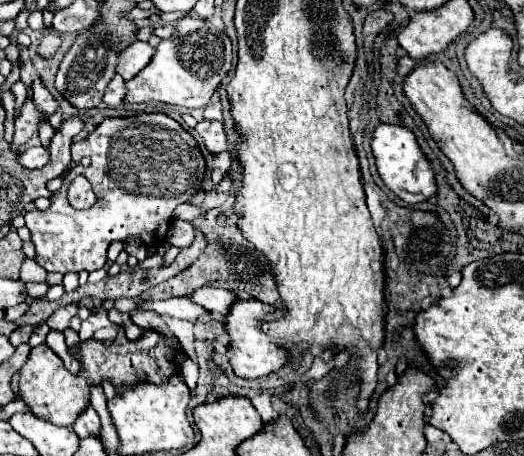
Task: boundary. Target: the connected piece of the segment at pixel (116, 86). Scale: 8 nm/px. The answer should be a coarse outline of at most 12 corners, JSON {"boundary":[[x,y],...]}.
{"boundary":[[112,78],[106,88],[106,106],[124,104],[124,78]]}

